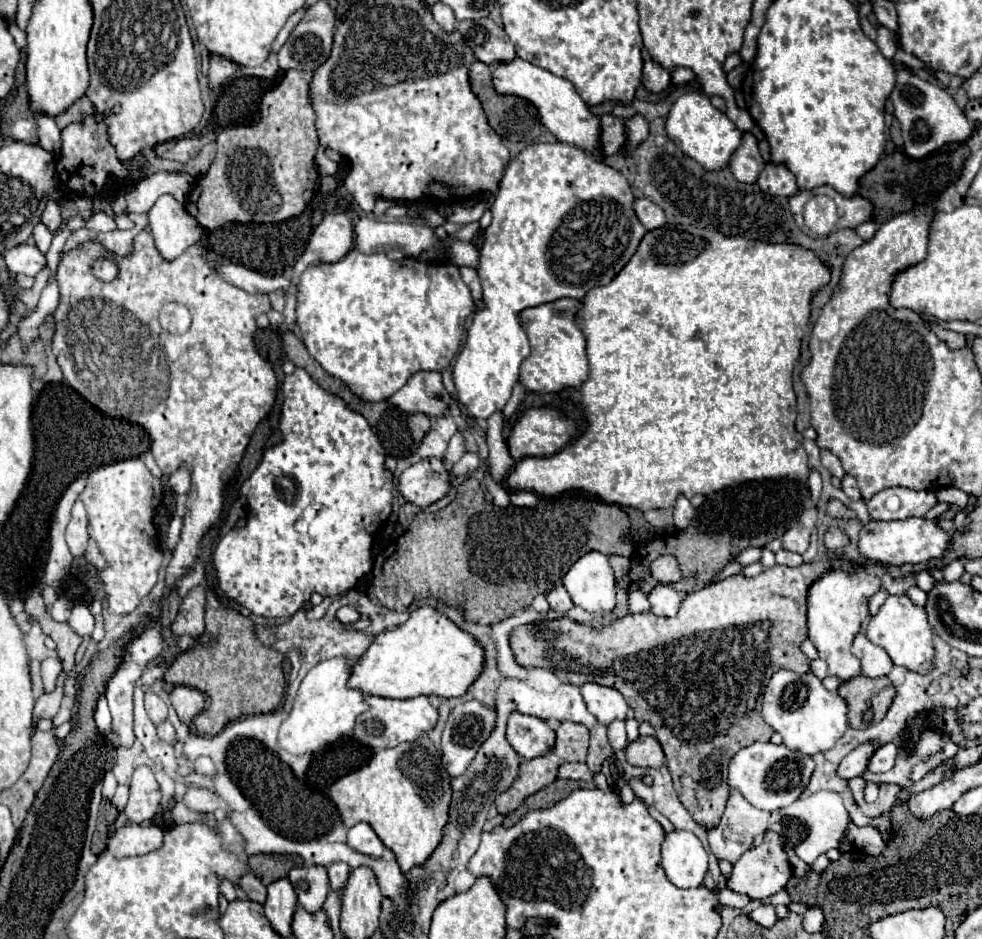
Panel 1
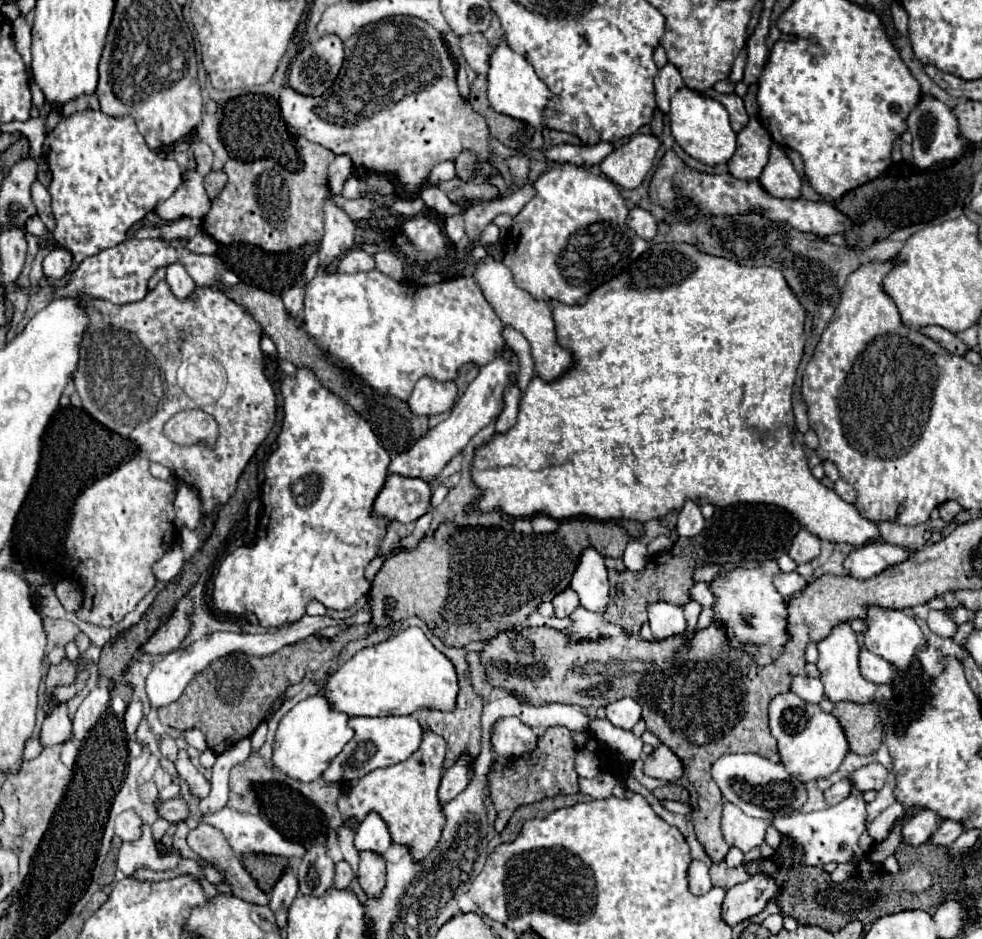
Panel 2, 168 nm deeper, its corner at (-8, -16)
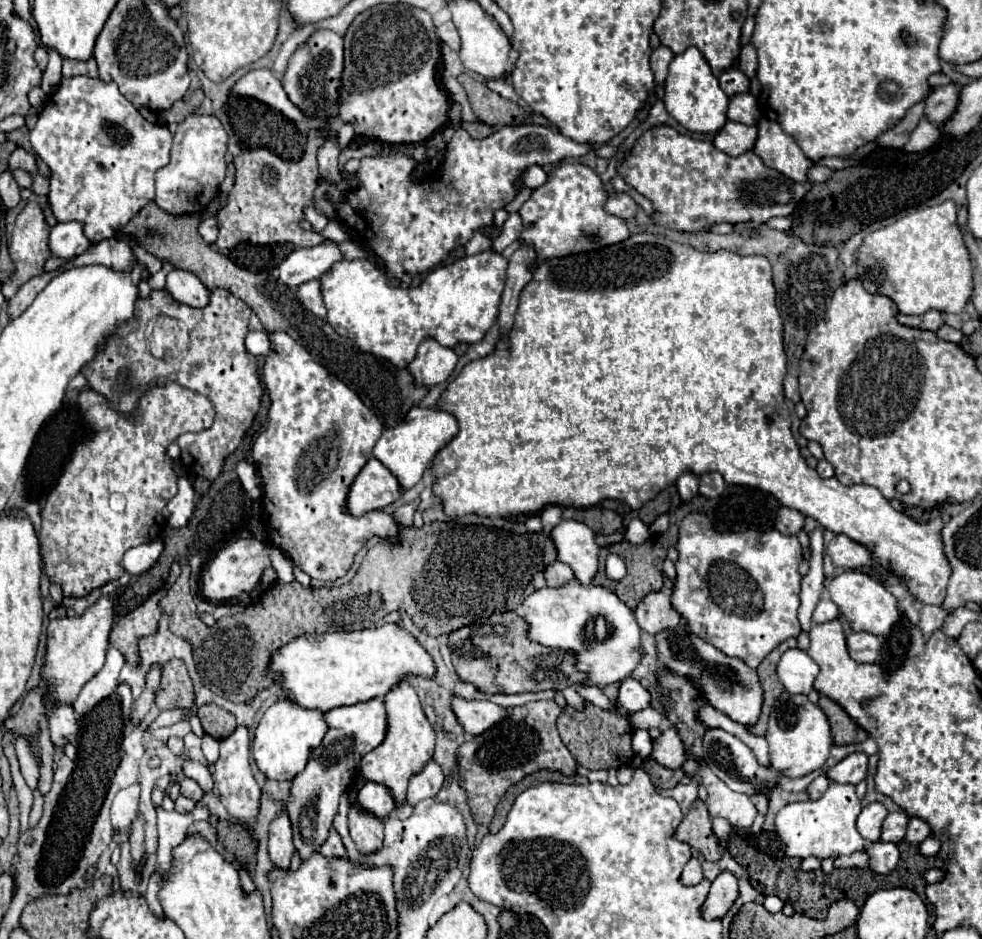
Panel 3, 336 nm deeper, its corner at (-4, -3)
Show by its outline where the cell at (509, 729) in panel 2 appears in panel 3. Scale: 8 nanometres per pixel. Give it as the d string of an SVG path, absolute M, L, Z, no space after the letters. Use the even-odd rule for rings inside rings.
M452 697L452 711L468 735L480 735L486 727L492 727L502 715L506 715L504 707L488 699L466 701L462 697Z

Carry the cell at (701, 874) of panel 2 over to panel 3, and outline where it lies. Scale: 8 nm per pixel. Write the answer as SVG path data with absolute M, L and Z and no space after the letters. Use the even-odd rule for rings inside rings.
M692 857L686 863L686 867L684 867L682 875L680 875L680 881L684 885L698 885L702 881L702 869L700 869L700 861L696 857Z

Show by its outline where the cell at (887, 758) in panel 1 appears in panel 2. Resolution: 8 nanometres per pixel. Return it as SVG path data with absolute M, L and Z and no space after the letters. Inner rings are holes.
M868 764L864 768L858 768L854 776L850 776L852 784L856 790L866 792L866 790L880 790L886 782L888 770L882 764Z

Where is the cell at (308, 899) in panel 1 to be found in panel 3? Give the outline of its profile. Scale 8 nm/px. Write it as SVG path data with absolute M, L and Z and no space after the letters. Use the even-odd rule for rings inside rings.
M380 697L348 707L330 709L328 713L324 713L324 721L328 723L328 731L322 743L310 751L306 769L292 779L286 807L292 821L294 847L298 849L302 859L308 859L326 841L332 819L338 811L340 795L350 785L362 755L378 747L378 743L382 743L386 735L386 709Z

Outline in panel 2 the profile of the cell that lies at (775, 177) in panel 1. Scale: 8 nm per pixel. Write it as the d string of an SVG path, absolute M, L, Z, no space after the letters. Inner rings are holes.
M772 144L770 160L760 176L760 184L774 198L802 198L802 180L778 144Z

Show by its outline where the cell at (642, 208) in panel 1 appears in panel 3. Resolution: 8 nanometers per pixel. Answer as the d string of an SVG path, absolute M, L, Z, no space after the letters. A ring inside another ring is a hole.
M614 191L614 193L608 195L608 201L606 201L604 209L606 209L606 213L616 215L620 219L632 219L638 211L638 205L634 203L634 199L628 193Z

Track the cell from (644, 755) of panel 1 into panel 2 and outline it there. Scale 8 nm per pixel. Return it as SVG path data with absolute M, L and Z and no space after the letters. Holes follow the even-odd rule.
M660 744L644 762L644 774L650 778L658 778L662 782L676 782L682 776L682 764L670 748Z

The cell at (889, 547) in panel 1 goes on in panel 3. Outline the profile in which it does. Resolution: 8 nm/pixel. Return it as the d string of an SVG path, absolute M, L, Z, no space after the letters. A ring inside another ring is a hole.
M836 535L826 545L826 553L838 569L860 569L872 561L872 553L846 535Z

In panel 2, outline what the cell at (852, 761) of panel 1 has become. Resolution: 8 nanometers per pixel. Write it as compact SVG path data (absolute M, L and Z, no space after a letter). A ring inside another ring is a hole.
M844 778L844 780L840 780L840 782L836 782L834 786L830 786L826 792L824 792L824 796L826 796L826 802L828 804L838 804L838 802L842 802L846 796L850 796L852 794L852 780L850 778Z

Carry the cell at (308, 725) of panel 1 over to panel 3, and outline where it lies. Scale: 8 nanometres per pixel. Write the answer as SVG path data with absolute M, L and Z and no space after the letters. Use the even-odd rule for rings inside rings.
M278 699L272 707L268 707L252 737L252 755L266 779L290 781L298 771L302 771L302 767L306 767L306 755L310 753L310 747L318 747L326 735L326 721L322 715L322 711L304 709L288 699Z

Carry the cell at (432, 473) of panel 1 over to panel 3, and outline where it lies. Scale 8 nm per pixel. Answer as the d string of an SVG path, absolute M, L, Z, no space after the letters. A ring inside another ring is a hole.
M370 457L350 485L346 511L352 517L362 517L368 511L384 509L386 505L394 503L400 493L402 491L394 475L390 475L390 471L386 471L386 467L382 467L378 459Z

